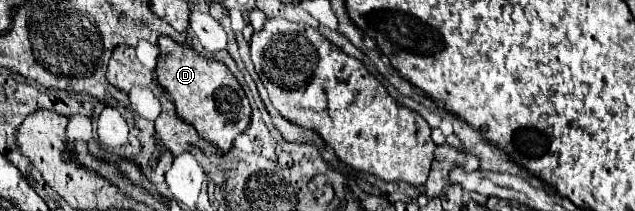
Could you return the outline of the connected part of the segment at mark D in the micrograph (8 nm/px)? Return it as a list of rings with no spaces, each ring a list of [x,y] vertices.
[[[160,36],[158,46],[158,82],[172,94],[178,116],[192,124],[202,138],[216,144],[222,152],[228,152],[234,138],[244,132],[252,118],[252,110],[242,86],[224,62],[204,58],[194,48],[186,48],[174,42],[170,36]]]

